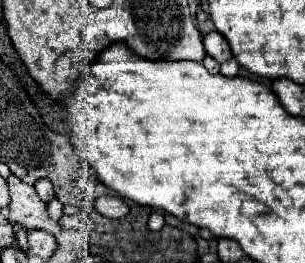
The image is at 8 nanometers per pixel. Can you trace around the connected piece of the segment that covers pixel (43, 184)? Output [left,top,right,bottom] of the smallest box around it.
[34,178,54,202]

